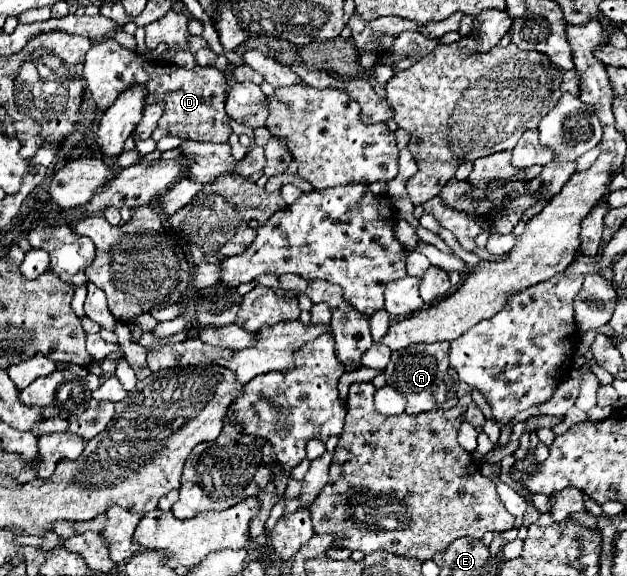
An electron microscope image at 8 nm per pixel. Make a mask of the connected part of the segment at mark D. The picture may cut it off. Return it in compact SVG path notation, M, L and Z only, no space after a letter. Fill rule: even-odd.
M106 39L102 43L92 45L92 49L86 53L84 81L100 109L108 109L112 101L120 95L120 91L132 87L134 83L142 83L148 87L146 103L166 103L164 115L158 121L158 125L164 127L170 135L212 143L224 143L230 137L232 129L228 125L228 115L224 111L226 75L220 73L216 67L194 67L194 71L188 71L174 63L158 65L154 61L144 61L140 53L124 49L114 39Z

